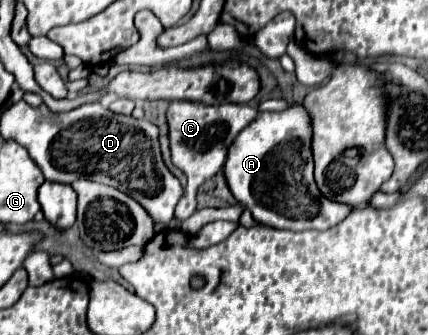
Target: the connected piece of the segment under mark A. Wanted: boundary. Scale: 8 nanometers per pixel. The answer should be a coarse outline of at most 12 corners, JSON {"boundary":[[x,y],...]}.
{"boundary":[[257,112],[223,174],[255,222],[327,230],[351,206],[313,180],[309,116]]}

